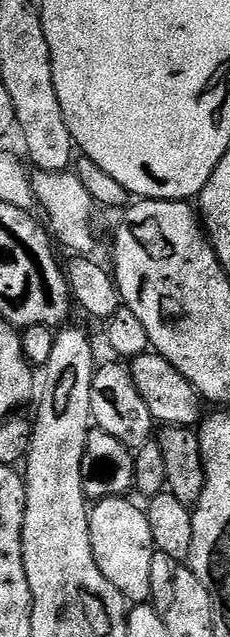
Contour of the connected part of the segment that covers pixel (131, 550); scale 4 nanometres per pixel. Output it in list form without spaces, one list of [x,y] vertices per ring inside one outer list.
[[[127,497],[98,500],[89,511],[89,537],[93,545],[93,557],[103,576],[115,586],[116,592],[128,604],[138,605],[151,598],[149,569],[153,569],[157,548],[149,529],[146,510],[131,501]]]

